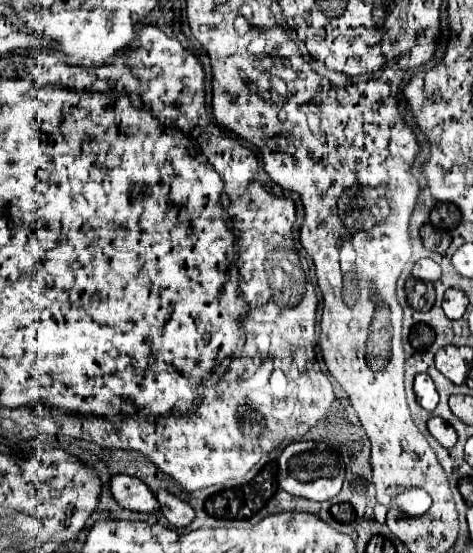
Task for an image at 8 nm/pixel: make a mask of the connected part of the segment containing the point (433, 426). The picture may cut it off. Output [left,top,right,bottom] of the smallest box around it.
[427,416,457,448]

